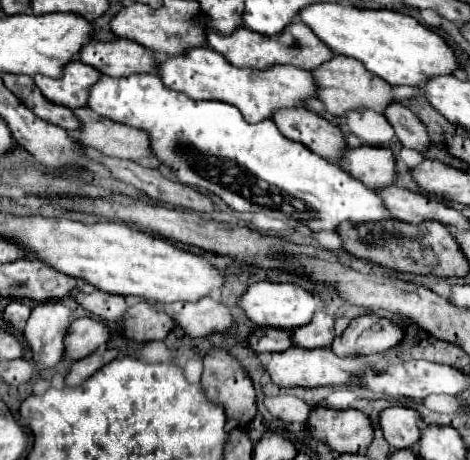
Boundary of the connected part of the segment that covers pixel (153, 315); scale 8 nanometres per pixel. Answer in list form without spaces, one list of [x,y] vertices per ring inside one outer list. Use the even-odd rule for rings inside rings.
[[[138,302],[124,314],[124,334],[138,342],[164,340],[174,328],[174,320],[156,310],[150,302]]]

